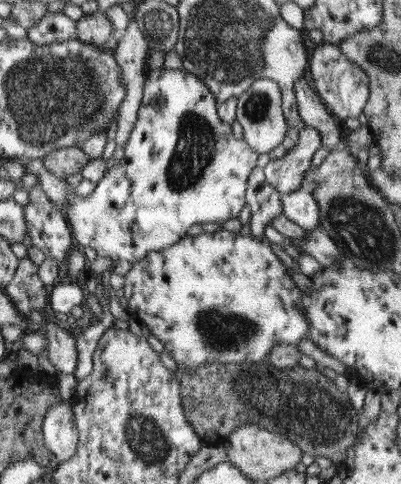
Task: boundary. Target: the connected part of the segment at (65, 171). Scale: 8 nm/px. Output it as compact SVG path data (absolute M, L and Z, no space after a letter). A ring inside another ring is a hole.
M82 146L58 148L41 159L44 161L45 168L53 176L63 179L67 179L73 174L81 173L83 167L90 164L90 158L82 149Z

